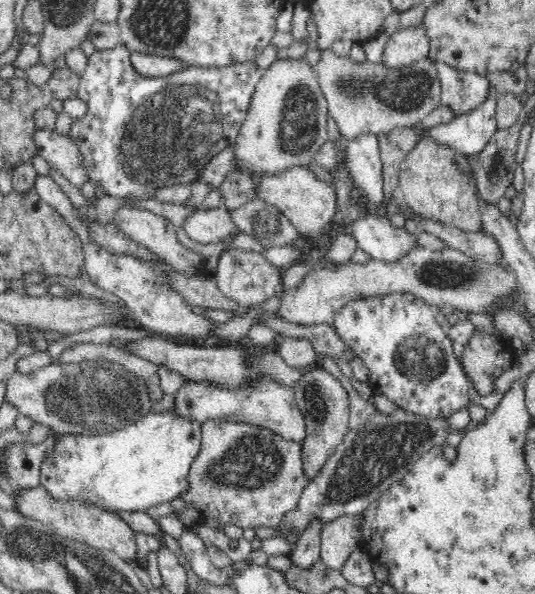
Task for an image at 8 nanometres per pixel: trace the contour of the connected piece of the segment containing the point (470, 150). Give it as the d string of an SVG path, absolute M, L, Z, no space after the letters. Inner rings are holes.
M498 75L492 77L492 81L489 83L489 93L487 93L487 99L471 110L467 114L460 114L453 121L448 124L439 124L435 127L429 127L429 129L423 129L423 127L418 127L418 124L413 124L409 126L411 130L417 130L419 132L419 138L427 137L437 140L437 143L449 145L461 154L466 154L468 157L474 157L480 151L485 149L487 143L489 143L490 137L497 131L496 122L496 107L499 93L502 92L500 87L500 80Z

